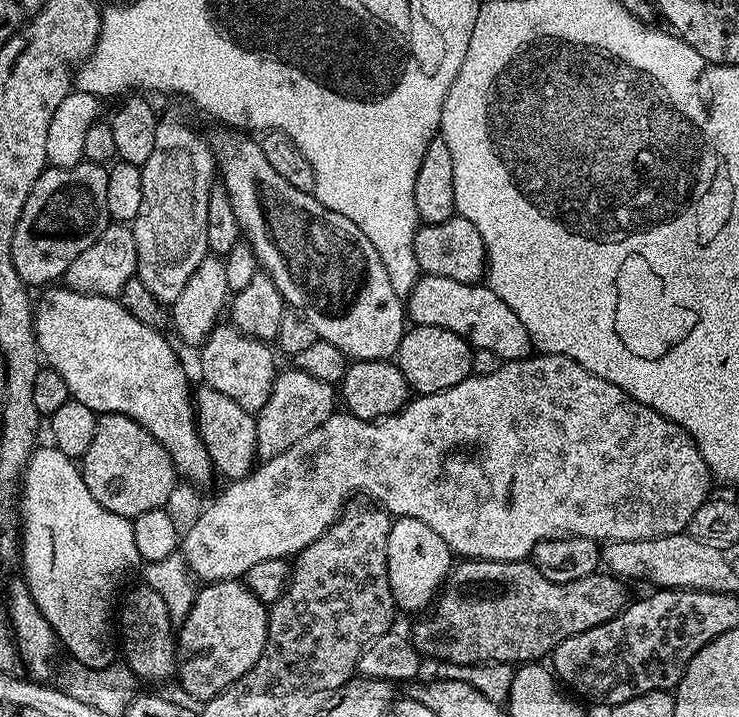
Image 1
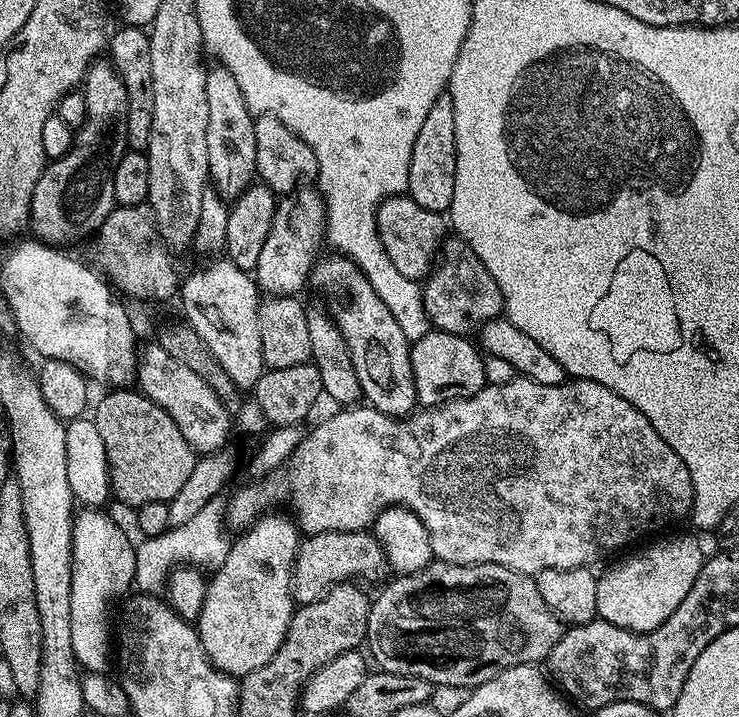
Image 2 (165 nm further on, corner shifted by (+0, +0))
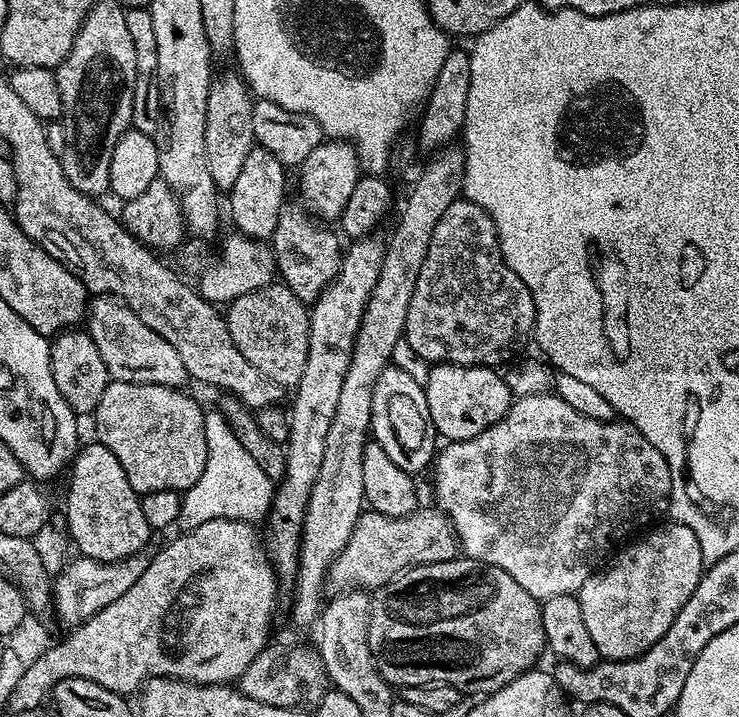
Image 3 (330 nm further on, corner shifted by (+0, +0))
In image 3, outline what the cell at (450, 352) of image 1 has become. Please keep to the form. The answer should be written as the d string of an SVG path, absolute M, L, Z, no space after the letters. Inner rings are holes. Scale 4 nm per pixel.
M433 364L428 369L428 380L423 386L432 424L448 442L477 436L501 420L514 399L503 375L496 368L483 368L477 364Z

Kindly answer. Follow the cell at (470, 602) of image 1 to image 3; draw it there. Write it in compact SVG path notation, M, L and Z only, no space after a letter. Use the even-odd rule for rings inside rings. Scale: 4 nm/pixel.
M457 558L446 562L434 562L433 564L419 564L416 568L408 568L401 572L390 582L386 582L380 588L371 593L372 605L370 606L370 630L368 631L368 641L372 657L376 663L377 670L382 674L382 678L387 684L409 688L410 686L422 686L423 684L449 684L454 686L461 694L468 692L480 692L487 694L497 692L502 686L506 686L515 676L521 676L523 672L529 671L532 664L540 656L540 651L545 651L544 627L542 626L542 614L540 613L541 601L535 600L506 570L498 566L486 563L485 560L469 560L467 558Z

